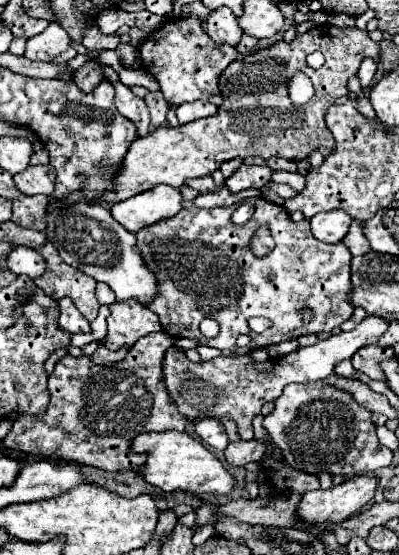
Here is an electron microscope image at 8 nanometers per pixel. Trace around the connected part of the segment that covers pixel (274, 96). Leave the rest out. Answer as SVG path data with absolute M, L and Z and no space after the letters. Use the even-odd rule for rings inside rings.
M326 23L308 29L292 43L280 41L230 63L218 81L220 95L224 97L218 113L178 127L158 127L146 137L138 137L132 143L132 149L128 149L116 177L116 191L104 193L102 203L112 205L116 201L124 201L160 183L182 187L186 179L212 175L224 161L234 157L246 159L250 155L258 155L264 159L284 157L300 161L308 159L316 149L324 157L330 155L334 149L332 133L316 131L316 125L324 119L324 113L334 99L350 93L346 83L350 77L356 77L360 63L366 57L380 63L380 45L370 39L368 31L358 27L340 29ZM312 51L324 53L324 67L312 69L306 65L306 55ZM298 71L308 75L314 85L314 97L306 105L294 105L288 97L288 79Z

